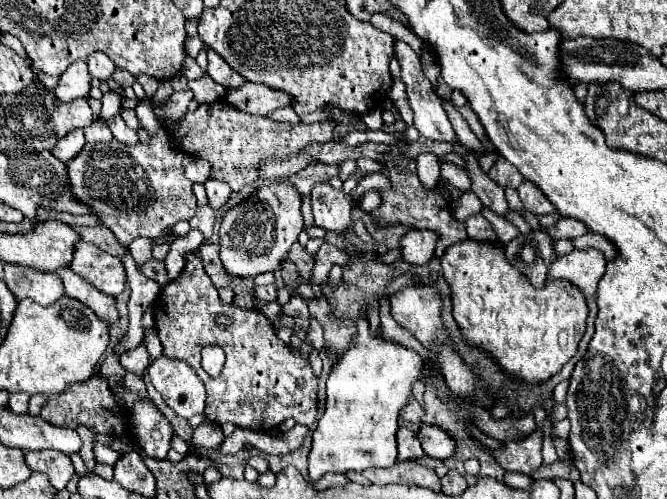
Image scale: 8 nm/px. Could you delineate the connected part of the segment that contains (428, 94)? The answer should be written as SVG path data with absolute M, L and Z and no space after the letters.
M394 40L394 54L402 66L402 80L406 84L406 94L410 100L410 108L414 110L414 128L420 132L420 136L430 138L430 140L446 140L450 144L460 144L448 116L446 110L442 108L440 98L434 94L430 82L426 80L426 76L422 74L422 66L420 66L420 56L402 40Z

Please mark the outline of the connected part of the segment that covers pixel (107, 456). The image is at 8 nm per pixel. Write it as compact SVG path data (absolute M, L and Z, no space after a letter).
M96 444L96 448L94 448L94 456L96 456L96 460L98 462L104 462L104 464L114 464L116 460L118 460L118 452L114 452L112 448L108 448L108 446L104 446L104 444Z

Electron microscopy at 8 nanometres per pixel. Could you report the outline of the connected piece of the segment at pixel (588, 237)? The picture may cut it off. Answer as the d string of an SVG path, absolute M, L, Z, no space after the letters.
M588 232L588 234L580 236L580 238L576 238L576 240L574 240L574 246L576 246L576 248L586 248L586 246L596 248L596 250L600 250L600 252L606 256L606 260L618 258L616 246L614 246L606 236L596 234L596 232Z

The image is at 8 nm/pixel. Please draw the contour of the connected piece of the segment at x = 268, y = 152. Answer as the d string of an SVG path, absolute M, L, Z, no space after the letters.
M224 100L214 104L200 104L194 112L188 112L184 120L170 130L176 146L190 154L204 158L212 164L212 178L224 180L232 190L240 190L244 184L252 184L258 180L258 162L270 156L288 158L300 152L304 146L314 142L332 140L336 130L336 122L314 122L314 124L294 124L294 122L274 122L266 116L244 114L244 110L236 110L228 106Z

